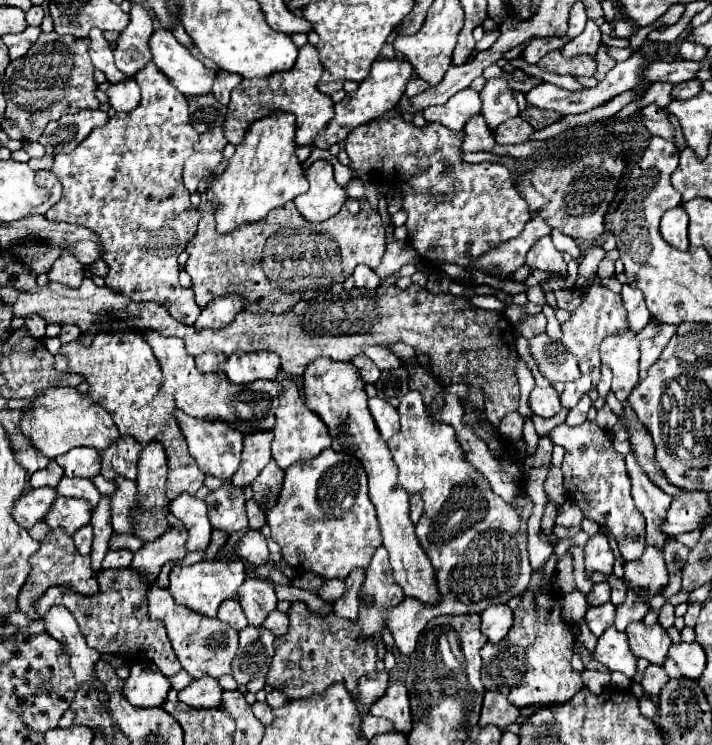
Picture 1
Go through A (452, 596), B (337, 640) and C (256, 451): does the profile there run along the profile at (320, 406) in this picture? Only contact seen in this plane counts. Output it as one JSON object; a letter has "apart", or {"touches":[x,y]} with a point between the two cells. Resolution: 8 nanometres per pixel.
{"A":{"touches":[434,573]},"B":{"touches":[391,572]},"C":"apart"}

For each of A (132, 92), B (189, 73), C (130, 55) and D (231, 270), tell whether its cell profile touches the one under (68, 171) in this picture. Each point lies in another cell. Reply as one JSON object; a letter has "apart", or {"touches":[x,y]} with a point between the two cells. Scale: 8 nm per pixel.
{"A":{"touches":[139,98]},"B":{"touches":[167,79]},"C":{"touches":[142,69]},"D":{"touches":[195,232]}}

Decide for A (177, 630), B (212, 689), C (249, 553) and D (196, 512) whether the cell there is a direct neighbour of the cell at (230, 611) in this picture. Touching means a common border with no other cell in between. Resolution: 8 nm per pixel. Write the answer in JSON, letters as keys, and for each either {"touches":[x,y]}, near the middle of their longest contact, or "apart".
{"A":{"touches":[227,623]},"B":"apart","C":"apart","D":"apart"}

